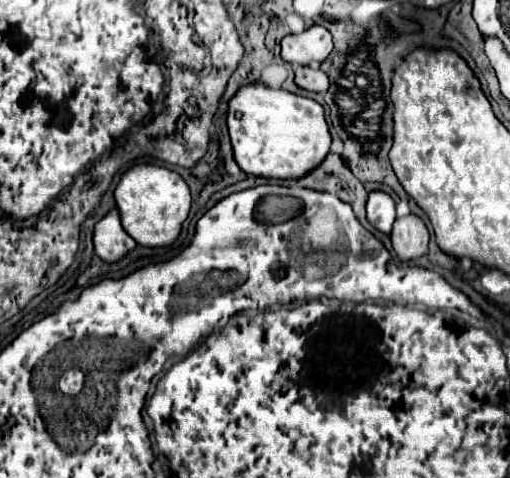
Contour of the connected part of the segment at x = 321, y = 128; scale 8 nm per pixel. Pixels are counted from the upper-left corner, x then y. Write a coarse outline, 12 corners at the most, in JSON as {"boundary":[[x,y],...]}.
{"boundary":[[242,85],[228,103],[248,175],[304,177],[330,151],[322,105]]}

